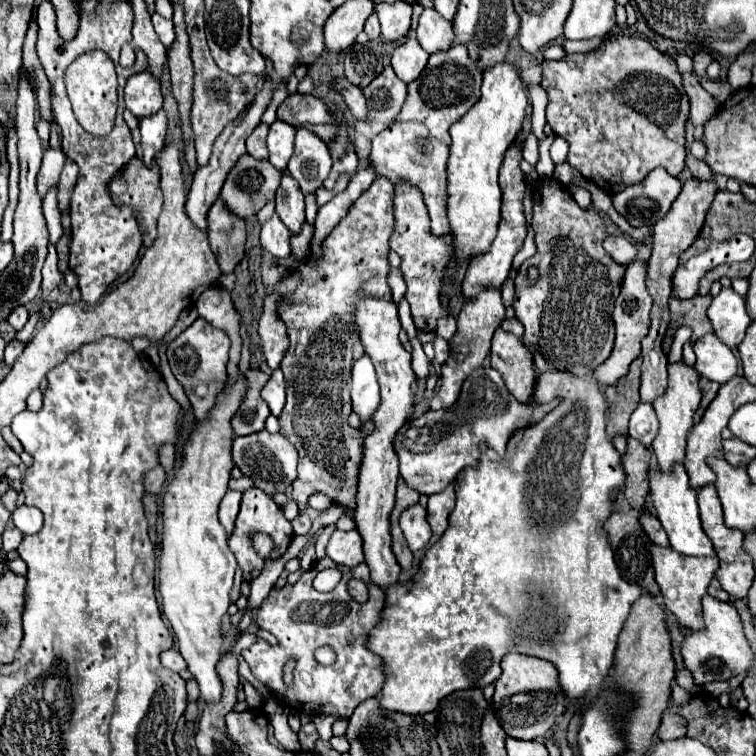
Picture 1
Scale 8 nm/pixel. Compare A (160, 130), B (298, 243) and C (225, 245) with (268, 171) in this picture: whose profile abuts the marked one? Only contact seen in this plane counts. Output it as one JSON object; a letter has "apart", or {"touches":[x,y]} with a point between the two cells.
{"A":"apart","B":"apart","C":{"touches":[230,210]}}

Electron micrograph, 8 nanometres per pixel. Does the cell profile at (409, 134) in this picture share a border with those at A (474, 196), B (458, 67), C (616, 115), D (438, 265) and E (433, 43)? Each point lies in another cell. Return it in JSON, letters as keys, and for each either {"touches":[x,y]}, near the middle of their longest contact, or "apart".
{"A":{"touches":[446,191]},"B":{"touches":[427,128]},"C":"apart","D":{"touches":[424,205]},"E":"apart"}

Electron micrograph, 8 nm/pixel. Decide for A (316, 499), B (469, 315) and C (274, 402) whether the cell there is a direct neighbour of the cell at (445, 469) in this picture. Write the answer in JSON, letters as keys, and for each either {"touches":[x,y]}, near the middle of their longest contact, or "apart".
{"A":"apart","B":{"touches":[458,394]},"C":"apart"}

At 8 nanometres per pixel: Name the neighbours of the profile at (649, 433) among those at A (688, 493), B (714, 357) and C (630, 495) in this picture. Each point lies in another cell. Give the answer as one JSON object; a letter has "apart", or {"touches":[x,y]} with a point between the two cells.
{"A":"apart","B":"apart","C":{"touches":[639,441]}}

